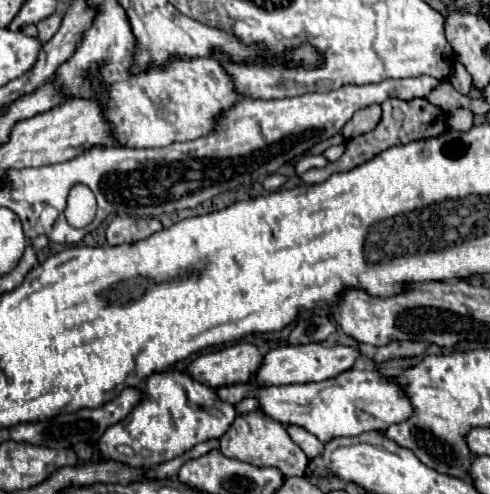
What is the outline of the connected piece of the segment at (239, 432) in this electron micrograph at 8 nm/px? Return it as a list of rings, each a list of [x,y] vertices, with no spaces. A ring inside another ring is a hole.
[[[254,410],[248,414],[238,414],[230,430],[220,438],[220,450],[224,456],[246,460],[250,464],[262,464],[262,466],[274,466],[278,468],[286,478],[288,476],[304,476],[308,468],[308,458],[302,452],[298,444],[292,442],[288,430],[284,424],[278,424],[278,420],[266,416],[262,410]]]

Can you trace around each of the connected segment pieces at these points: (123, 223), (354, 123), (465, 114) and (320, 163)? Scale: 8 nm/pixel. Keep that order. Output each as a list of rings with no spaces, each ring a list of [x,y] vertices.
[[[116,216],[106,228],[108,244],[130,244],[142,240],[154,232],[162,230],[160,220],[156,218],[132,218],[132,216]]]
[[[374,104],[370,108],[364,108],[362,112],[356,112],[354,118],[350,120],[350,124],[346,124],[342,134],[346,140],[350,140],[354,136],[362,136],[362,134],[374,130],[380,120],[382,120],[382,108],[378,104]]]
[[[464,108],[450,110],[446,116],[448,116],[448,128],[452,128],[452,130],[468,130],[472,126],[472,118],[474,118],[474,114]]]
[[[304,156],[298,164],[296,164],[296,174],[302,174],[310,168],[324,168],[328,164],[328,160],[324,156]]]

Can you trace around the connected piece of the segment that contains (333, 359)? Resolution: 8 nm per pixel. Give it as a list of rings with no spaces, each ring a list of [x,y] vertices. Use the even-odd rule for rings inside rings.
[[[304,344],[304,346],[284,346],[270,350],[260,370],[256,372],[258,382],[268,386],[282,386],[282,384],[308,384],[308,382],[322,382],[328,378],[334,378],[354,366],[354,362],[360,358],[358,346],[324,346],[324,344]]]

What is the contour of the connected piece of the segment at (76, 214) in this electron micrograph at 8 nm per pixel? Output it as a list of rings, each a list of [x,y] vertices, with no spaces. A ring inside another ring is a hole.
[[[74,186],[70,190],[66,218],[74,228],[88,226],[96,216],[96,198],[86,186]]]

